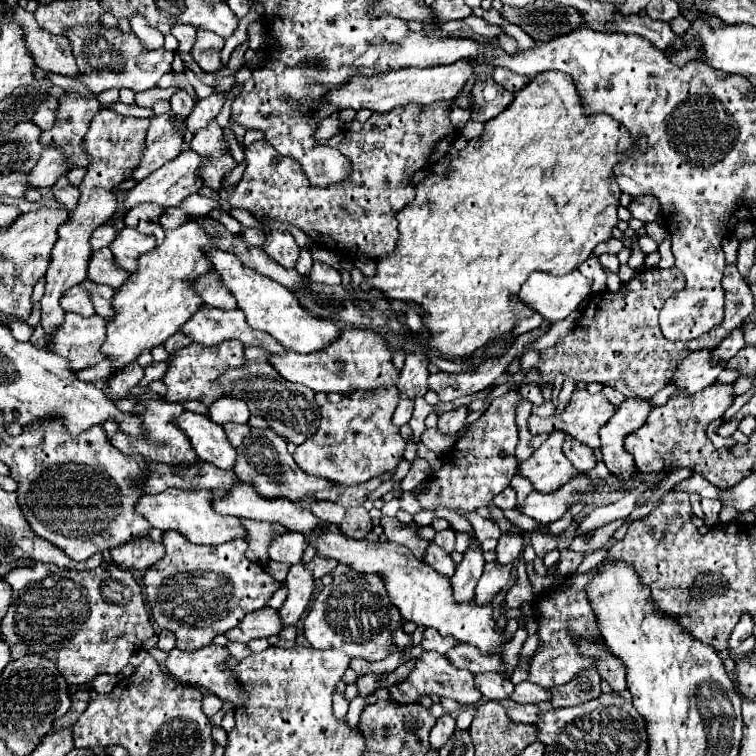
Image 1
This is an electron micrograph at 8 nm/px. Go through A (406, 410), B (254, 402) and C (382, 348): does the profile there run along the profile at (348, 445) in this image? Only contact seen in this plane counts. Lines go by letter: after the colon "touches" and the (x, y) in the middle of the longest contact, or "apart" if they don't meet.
A: touches (393, 413)
B: touches (316, 430)
C: touches (369, 389)

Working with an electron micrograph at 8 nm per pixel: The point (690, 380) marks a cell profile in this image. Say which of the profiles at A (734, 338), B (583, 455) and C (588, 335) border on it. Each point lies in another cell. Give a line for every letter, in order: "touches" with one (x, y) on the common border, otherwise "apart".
A: touches (717, 360)
B: apart
C: touches (680, 363)

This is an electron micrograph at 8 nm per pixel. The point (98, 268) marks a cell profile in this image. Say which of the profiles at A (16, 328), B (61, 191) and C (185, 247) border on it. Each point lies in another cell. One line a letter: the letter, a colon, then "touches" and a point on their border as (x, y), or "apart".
A: apart
B: apart
C: touches (124, 282)

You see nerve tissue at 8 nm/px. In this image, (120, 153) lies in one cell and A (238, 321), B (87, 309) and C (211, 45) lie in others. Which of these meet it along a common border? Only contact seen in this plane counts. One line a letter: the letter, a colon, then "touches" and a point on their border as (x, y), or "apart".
A: apart
B: touches (64, 294)
C: apart

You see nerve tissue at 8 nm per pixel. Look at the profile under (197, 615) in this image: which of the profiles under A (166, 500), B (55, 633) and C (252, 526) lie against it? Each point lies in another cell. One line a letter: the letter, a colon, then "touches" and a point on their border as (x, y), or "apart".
A: touches (201, 543)
B: touches (146, 605)
C: touches (248, 557)

